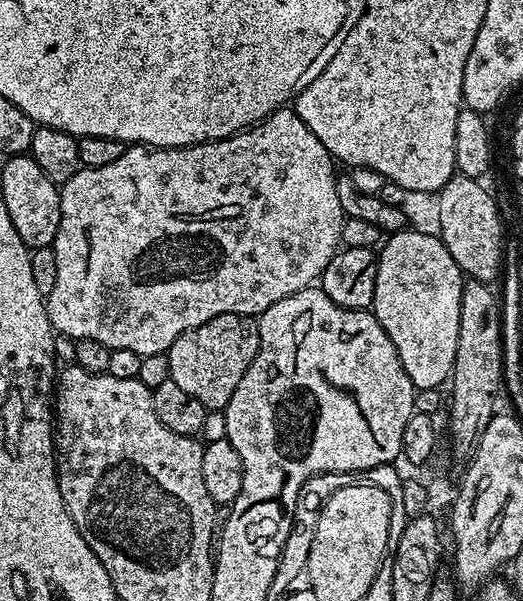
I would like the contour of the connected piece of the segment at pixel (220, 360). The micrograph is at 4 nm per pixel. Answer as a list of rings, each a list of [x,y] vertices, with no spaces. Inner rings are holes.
[[[236,313],[217,315],[209,323],[185,331],[167,349],[170,381],[193,395],[193,399],[201,399],[208,411],[226,410],[237,383],[241,383],[241,375],[249,371],[249,363],[253,363],[258,350],[259,327],[252,318]]]

